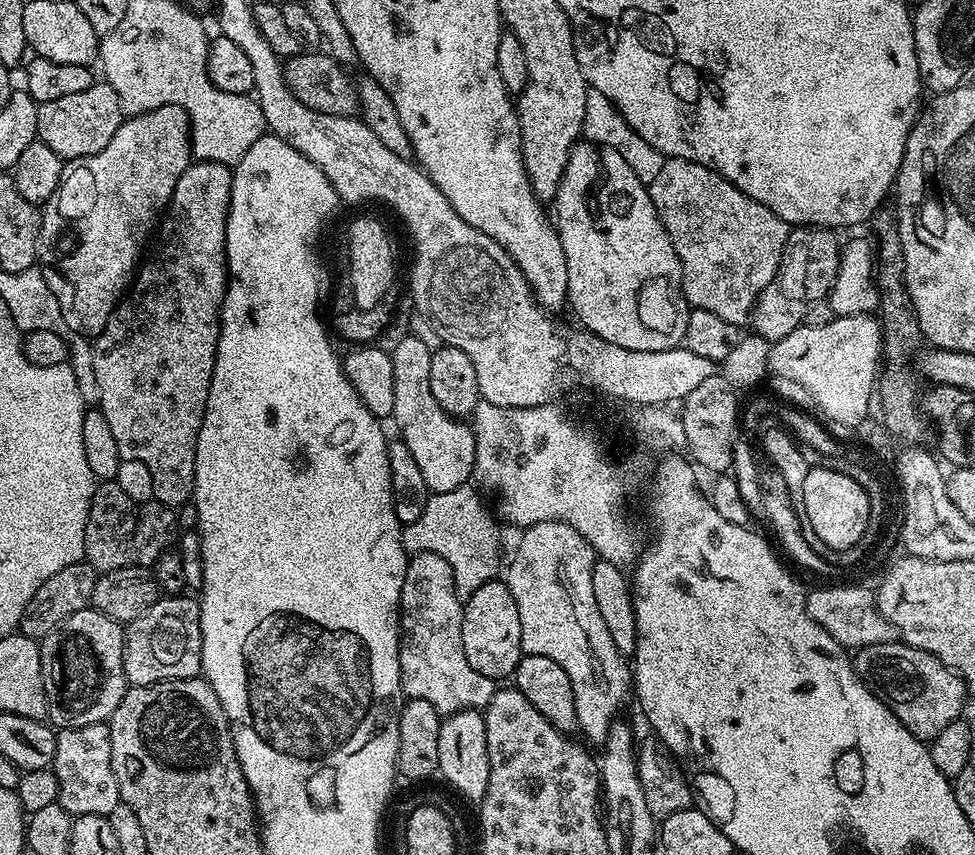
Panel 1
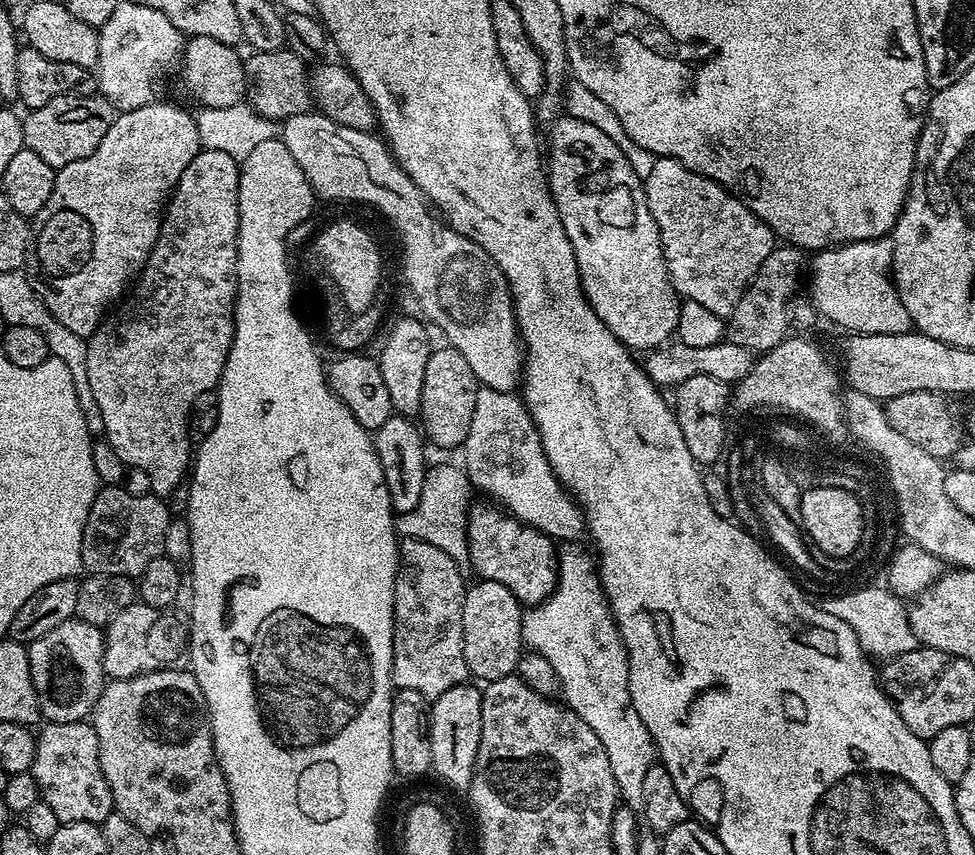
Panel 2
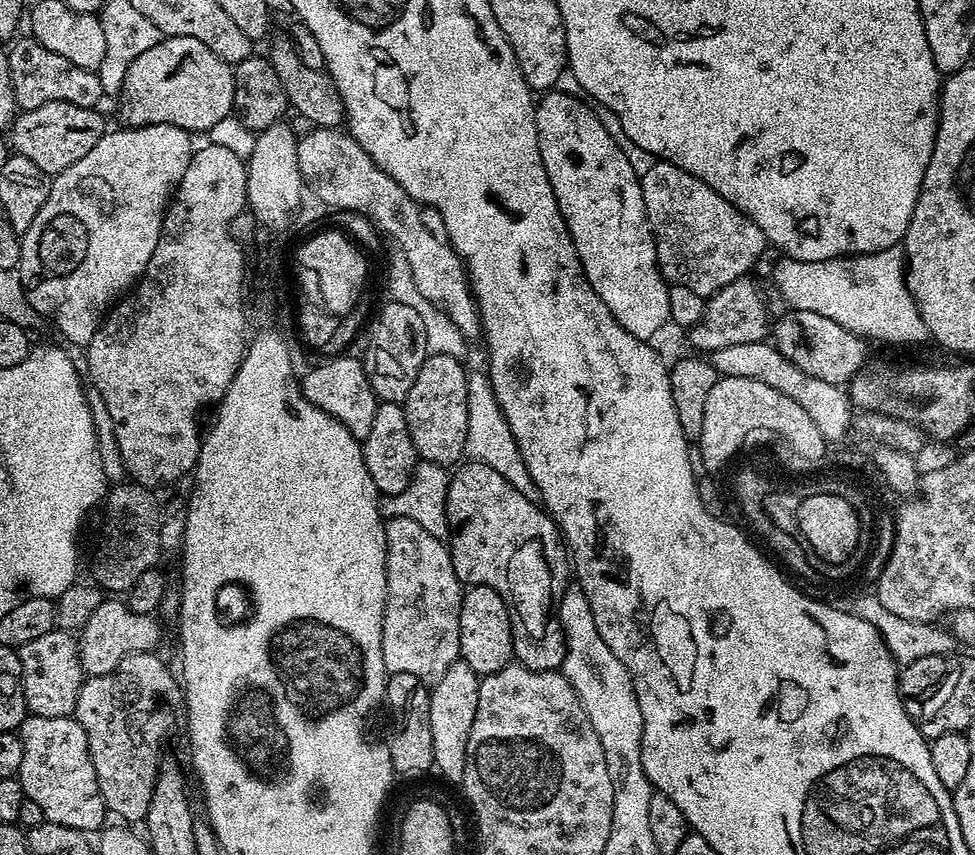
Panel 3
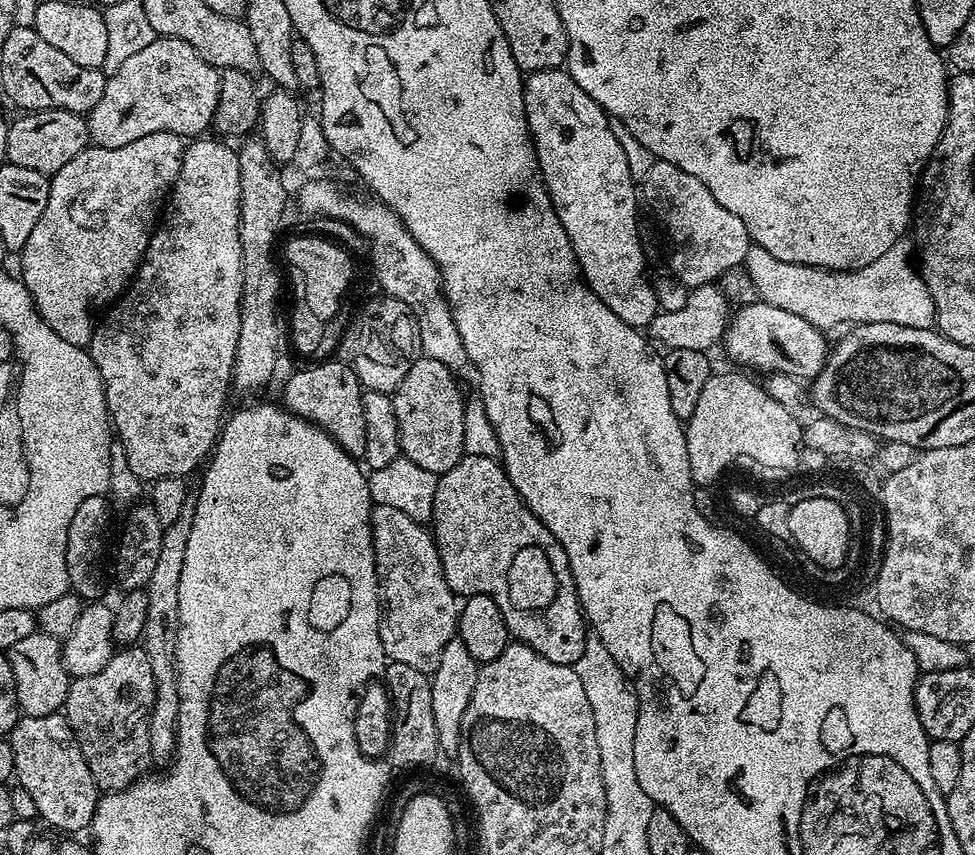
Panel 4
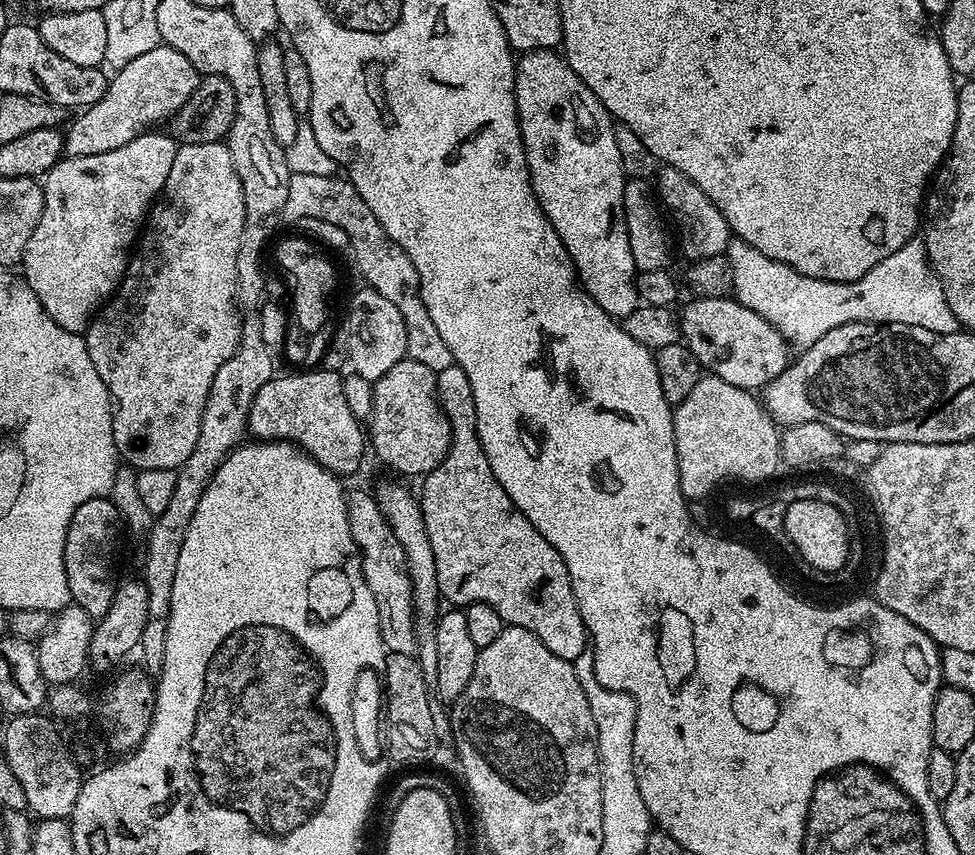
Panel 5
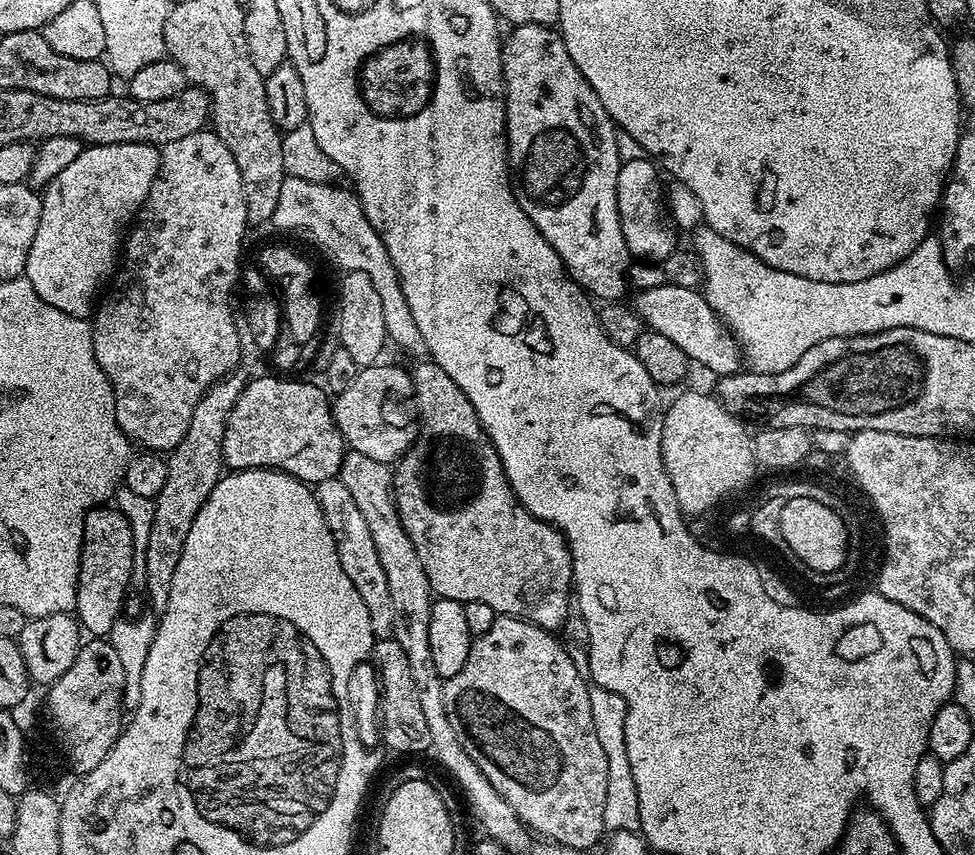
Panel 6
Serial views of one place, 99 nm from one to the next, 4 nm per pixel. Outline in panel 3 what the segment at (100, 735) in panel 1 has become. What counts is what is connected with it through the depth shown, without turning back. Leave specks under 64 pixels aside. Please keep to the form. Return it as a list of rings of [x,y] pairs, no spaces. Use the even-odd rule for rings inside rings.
[[[29,714],[18,731],[22,738],[22,766],[18,779],[25,800],[35,802],[42,809],[45,820],[58,822],[58,826],[70,826],[85,834],[99,833],[106,824],[106,809],[102,790],[98,790],[94,762],[90,762],[86,730],[82,730],[72,716],[42,718]]]

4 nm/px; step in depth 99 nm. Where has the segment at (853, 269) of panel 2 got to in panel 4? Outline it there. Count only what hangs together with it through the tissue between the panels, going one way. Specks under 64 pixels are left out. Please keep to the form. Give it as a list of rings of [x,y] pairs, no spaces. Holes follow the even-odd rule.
[[[901,238],[882,254],[870,266],[862,266],[853,272],[828,272],[824,268],[802,266],[794,262],[778,262],[774,254],[766,254],[766,250],[749,247],[744,259],[743,271],[748,271],[752,284],[763,303],[778,306],[782,310],[790,310],[790,314],[798,314],[798,318],[806,318],[816,328],[829,330],[839,324],[855,326],[870,322],[894,322],[894,326],[914,326],[915,328],[932,328],[936,322],[934,298],[930,298],[930,290],[926,286],[924,277],[914,267],[914,244],[911,239]]]

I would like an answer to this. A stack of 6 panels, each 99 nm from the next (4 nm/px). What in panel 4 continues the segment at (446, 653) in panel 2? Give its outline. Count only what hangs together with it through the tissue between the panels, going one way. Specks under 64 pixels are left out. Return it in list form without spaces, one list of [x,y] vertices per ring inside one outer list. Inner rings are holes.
[[[375,505],[372,510],[372,545],[376,555],[376,578],[382,619],[380,637],[385,657],[391,662],[402,662],[402,666],[414,666],[414,670],[428,674],[435,668],[446,642],[457,635],[458,597],[450,590],[442,574],[442,562],[436,549],[435,539],[425,525],[420,524],[410,514],[402,514],[395,506]]]

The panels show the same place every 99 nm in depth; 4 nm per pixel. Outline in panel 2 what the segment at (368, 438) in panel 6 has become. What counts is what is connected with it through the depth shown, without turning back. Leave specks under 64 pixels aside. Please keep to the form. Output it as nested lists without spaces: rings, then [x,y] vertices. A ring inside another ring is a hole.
[[[450,346],[437,348],[426,362],[426,374],[422,377],[422,398],[418,424],[429,445],[459,449],[469,433],[473,417],[474,400],[478,381],[466,358]]]

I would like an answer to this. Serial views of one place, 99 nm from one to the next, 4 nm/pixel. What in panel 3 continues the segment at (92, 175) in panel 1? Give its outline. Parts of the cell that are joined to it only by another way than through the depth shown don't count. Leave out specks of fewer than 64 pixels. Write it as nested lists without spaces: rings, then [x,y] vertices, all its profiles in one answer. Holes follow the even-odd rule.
[[[151,124],[145,128],[117,127],[117,132],[105,131],[104,137],[86,154],[86,158],[78,158],[74,166],[62,170],[52,180],[50,194],[46,194],[46,202],[42,202],[42,210],[38,210],[38,218],[30,222],[30,226],[22,234],[20,242],[20,262],[18,271],[20,281],[24,287],[26,298],[37,317],[52,320],[52,324],[69,340],[72,346],[87,346],[94,338],[94,334],[100,328],[100,321],[106,313],[135,285],[141,274],[146,270],[150,262],[150,254],[154,254],[154,246],[158,246],[158,238],[162,234],[162,222],[164,213],[168,211],[168,204],[175,194],[177,186],[182,182],[182,174],[186,174],[186,166],[190,166],[190,158],[194,151],[193,137],[186,130],[178,126],[166,126],[165,124]]]

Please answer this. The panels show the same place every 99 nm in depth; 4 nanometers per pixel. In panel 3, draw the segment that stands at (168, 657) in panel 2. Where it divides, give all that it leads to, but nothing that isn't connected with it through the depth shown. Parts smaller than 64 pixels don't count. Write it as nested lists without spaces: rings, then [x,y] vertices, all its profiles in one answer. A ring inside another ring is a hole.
[[[101,599],[98,610],[90,614],[90,622],[84,624],[78,636],[80,661],[85,673],[88,676],[110,674],[110,670],[114,670],[118,662],[122,662],[130,654],[156,652],[160,644],[159,623],[161,621],[155,615],[147,616],[130,610],[123,599]]]

